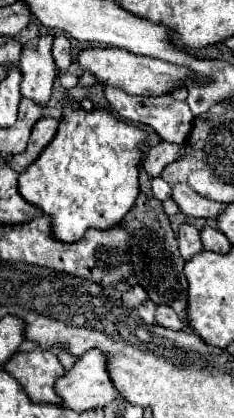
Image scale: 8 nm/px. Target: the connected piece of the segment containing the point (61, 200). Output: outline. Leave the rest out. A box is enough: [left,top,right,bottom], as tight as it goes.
[19,99,147,243]

